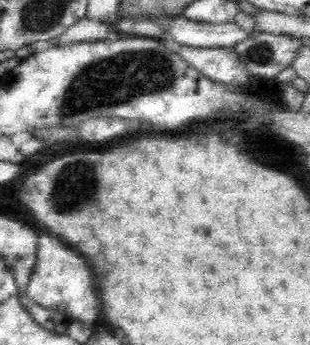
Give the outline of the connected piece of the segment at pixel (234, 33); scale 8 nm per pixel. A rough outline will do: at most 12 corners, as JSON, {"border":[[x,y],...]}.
{"border":[[166,22],[175,41],[230,48],[248,36],[236,22]]}

